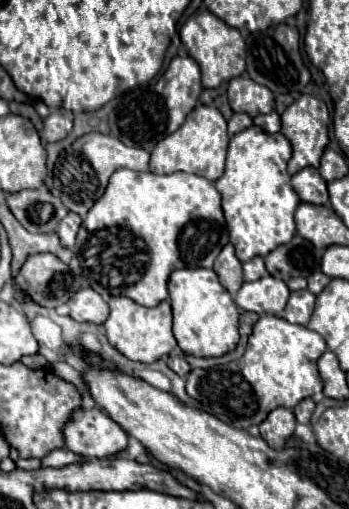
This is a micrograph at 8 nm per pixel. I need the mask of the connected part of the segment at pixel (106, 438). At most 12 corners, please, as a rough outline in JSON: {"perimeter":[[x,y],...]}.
{"perimeter":[[80,409],[64,427],[66,449],[106,459],[128,435],[104,411]]}

